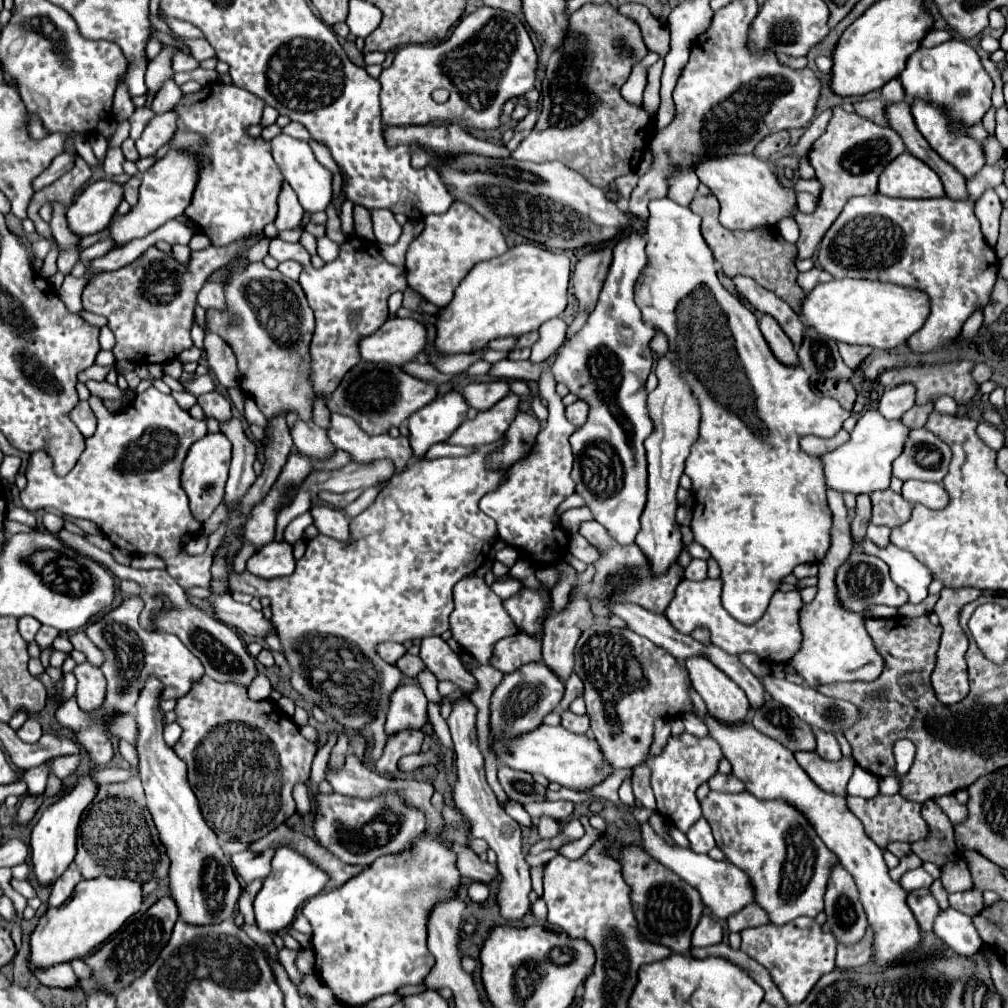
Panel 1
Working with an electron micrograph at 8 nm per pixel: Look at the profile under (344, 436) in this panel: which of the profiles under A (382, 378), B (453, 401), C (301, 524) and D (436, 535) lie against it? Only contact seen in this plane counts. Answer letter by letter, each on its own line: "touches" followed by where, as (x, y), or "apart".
A: touches (357, 424)
B: touches (411, 448)
C: apart
D: touches (405, 468)

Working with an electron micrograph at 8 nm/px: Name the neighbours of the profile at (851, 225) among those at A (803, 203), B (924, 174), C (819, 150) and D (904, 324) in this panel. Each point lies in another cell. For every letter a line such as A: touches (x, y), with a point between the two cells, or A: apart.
A: apart
B: touches (909, 198)
C: touches (838, 215)
D: touches (899, 285)

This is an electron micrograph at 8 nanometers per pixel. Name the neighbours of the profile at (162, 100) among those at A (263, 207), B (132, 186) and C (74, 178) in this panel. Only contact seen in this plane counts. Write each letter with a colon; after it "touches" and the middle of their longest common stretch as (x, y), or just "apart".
A: touches (177, 102)
B: apart
C: apart

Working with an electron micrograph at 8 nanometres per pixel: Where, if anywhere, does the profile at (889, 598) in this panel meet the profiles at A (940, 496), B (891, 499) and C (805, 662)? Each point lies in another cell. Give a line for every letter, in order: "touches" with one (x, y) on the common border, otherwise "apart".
A: apart
B: apart
C: touches (836, 589)

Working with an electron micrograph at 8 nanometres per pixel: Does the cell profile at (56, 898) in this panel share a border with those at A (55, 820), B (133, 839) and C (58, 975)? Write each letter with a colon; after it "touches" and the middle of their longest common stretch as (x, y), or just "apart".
A: touches (62, 873)
B: touches (78, 869)
C: apart

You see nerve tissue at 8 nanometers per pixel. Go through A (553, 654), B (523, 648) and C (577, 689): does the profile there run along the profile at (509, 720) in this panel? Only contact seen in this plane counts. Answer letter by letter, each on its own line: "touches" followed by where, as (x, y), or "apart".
A: touches (552, 672)
B: touches (521, 666)
C: touches (562, 697)

